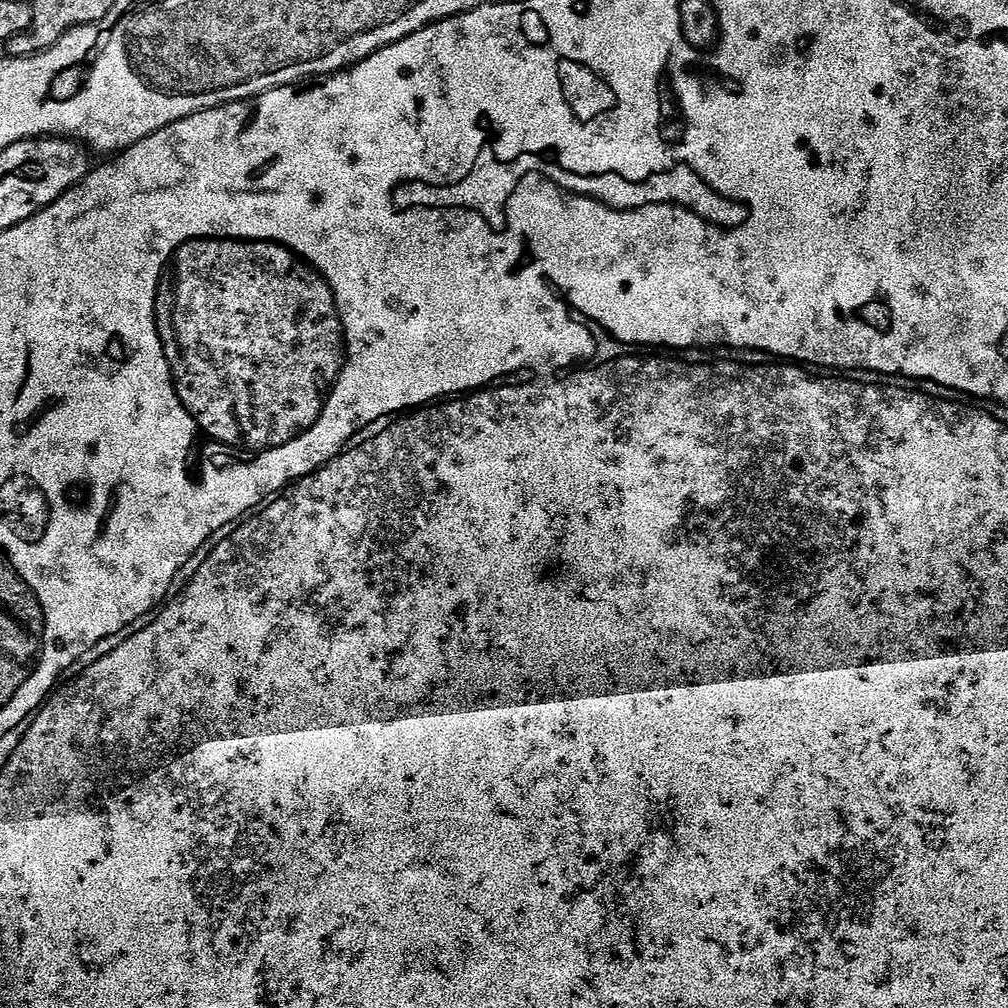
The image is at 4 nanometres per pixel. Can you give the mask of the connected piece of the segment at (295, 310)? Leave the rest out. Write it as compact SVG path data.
M208 232L208 236L188 236L188 240L172 244L172 248L164 252L164 264L160 264L156 288L152 288L152 332L156 332L156 344L160 344L164 368L168 368L168 388L172 388L176 404L180 404L180 412L192 420L192 452L196 452L200 464L204 464L204 452L208 452L208 448L220 448L224 456L232 456L232 460L240 460L240 464L256 464L260 456L284 452L284 448L300 444L304 436L312 436L312 432L320 428L320 420L324 420L324 412L328 412L328 404L332 404L344 372L348 372L348 360L352 360L352 340L348 340L344 308L340 308L340 296L336 296L336 288L332 288L328 272L324 272L316 260L308 260L304 252L296 252L292 244L272 240L272 236L220 236L220 232Z

